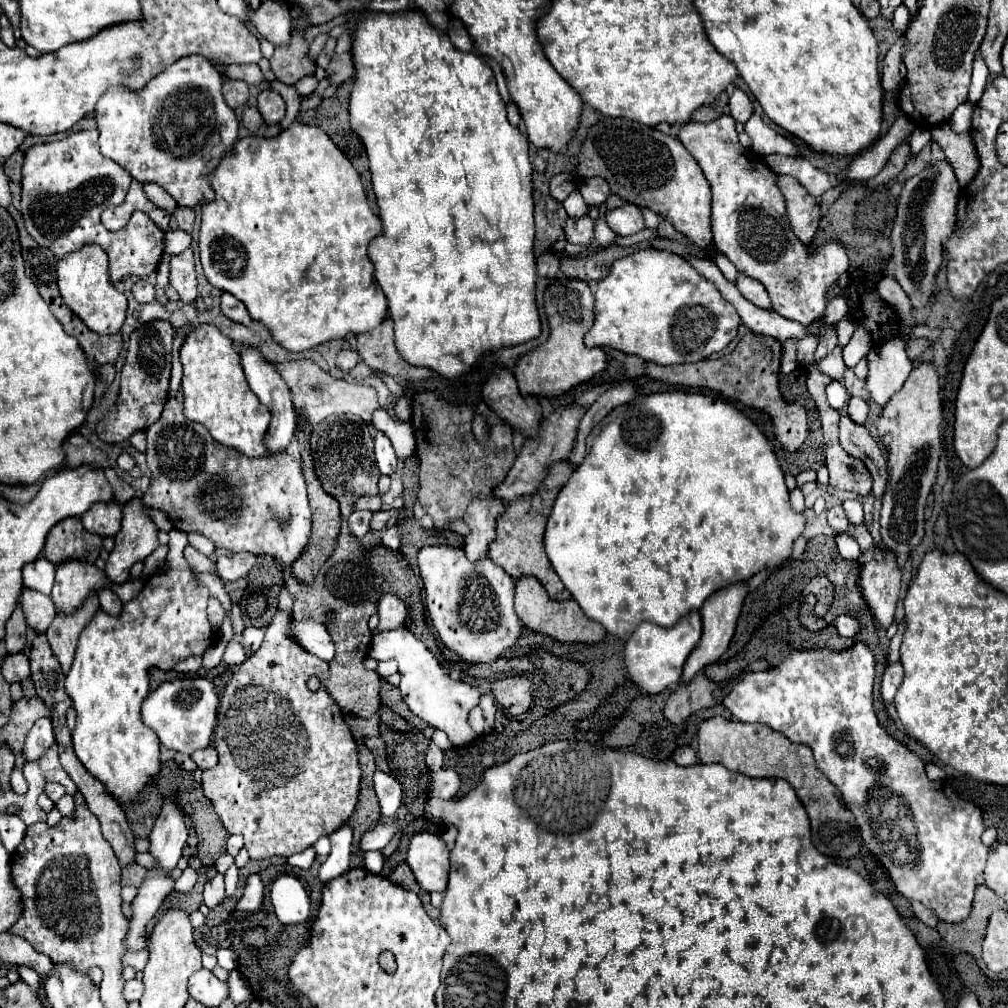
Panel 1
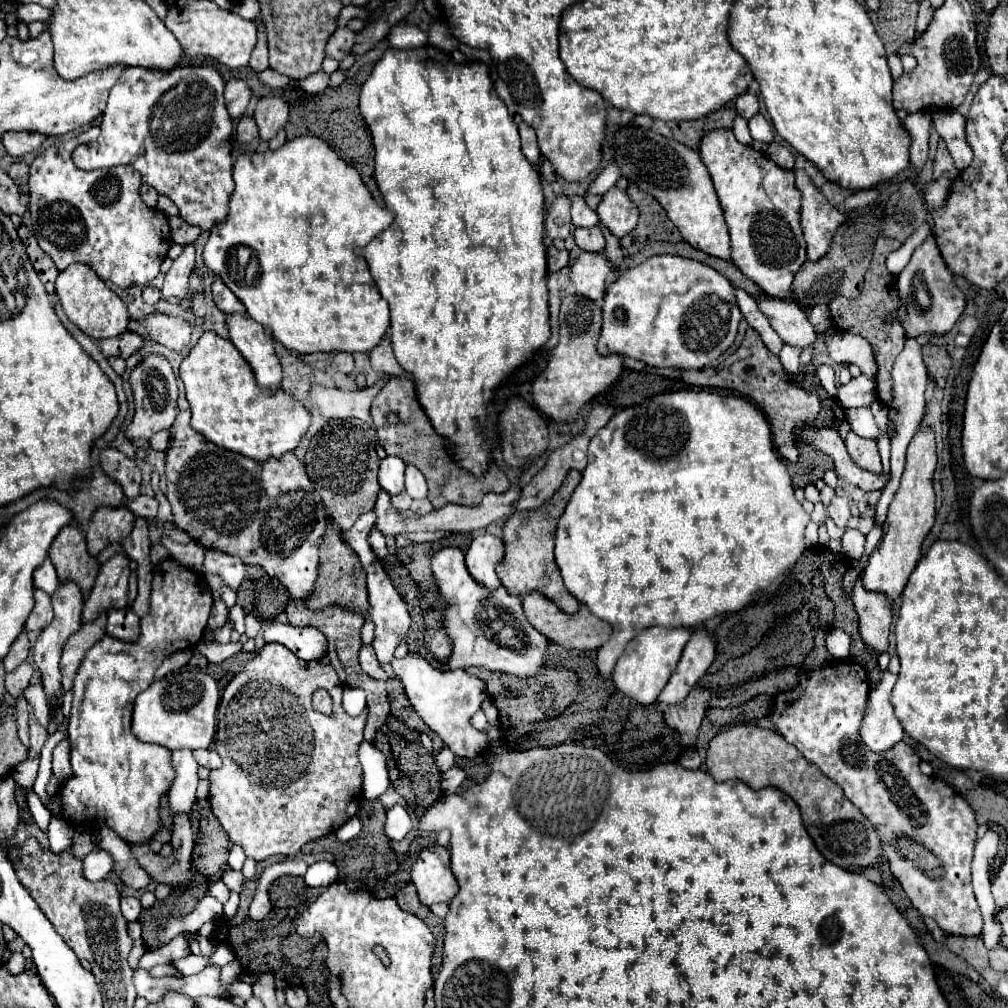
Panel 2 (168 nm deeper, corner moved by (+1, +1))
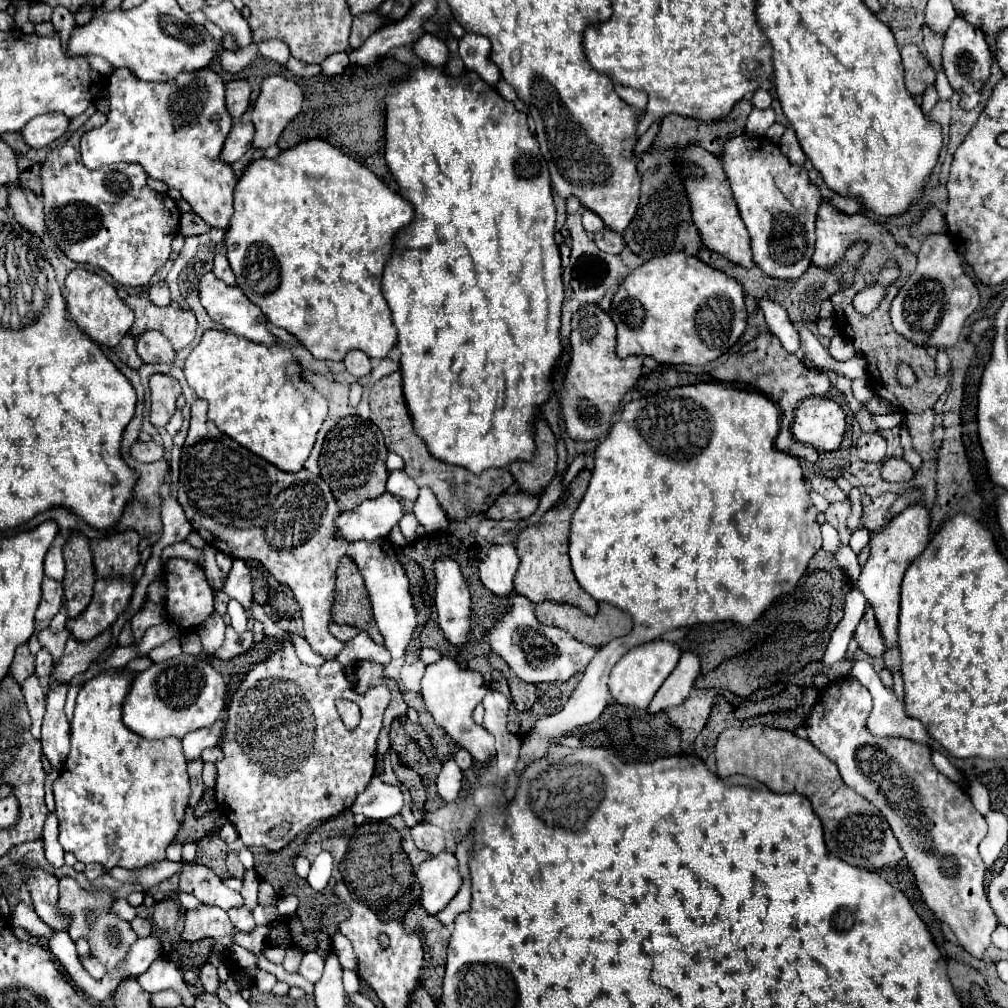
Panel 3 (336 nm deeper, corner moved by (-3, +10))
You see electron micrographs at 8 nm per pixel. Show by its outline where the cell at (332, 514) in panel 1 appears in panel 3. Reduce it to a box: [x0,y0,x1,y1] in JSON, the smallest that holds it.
[331,557,381,643]

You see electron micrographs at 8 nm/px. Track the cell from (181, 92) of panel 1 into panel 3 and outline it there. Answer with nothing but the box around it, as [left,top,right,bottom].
[81,69,235,229]

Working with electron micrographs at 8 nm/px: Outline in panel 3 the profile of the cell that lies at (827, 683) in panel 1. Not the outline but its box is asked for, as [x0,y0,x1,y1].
[805,677,997,959]

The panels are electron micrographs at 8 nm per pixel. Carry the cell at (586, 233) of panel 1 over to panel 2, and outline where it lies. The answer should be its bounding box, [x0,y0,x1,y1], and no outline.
[575,226,605,252]

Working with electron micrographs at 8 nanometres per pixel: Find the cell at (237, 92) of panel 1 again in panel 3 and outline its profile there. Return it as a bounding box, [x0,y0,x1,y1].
[227,79,251,119]

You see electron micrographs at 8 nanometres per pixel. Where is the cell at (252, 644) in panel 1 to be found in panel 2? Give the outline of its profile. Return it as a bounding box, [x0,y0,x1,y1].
[263,622,327,660]

